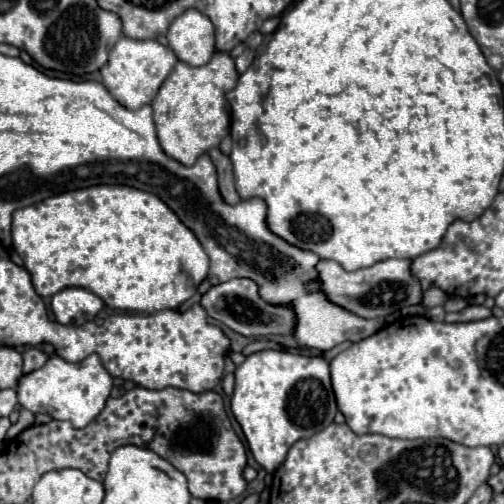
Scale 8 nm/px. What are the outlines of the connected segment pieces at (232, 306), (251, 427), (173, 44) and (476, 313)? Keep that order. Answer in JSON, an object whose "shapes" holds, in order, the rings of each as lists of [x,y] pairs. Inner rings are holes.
{"shapes":[[[[232,278],[228,282],[220,282],[212,286],[206,294],[202,294],[200,306],[206,310],[206,314],[228,326],[230,330],[246,336],[246,338],[258,338],[258,336],[290,336],[296,330],[296,312],[290,304],[270,304],[264,298],[260,298],[260,286],[252,278]]],[[[262,350],[250,354],[234,372],[236,386],[230,398],[230,410],[248,440],[254,460],[274,472],[290,446],[334,422],[338,412],[332,394],[328,362],[320,356],[302,356],[278,350]]],[[[186,10],[170,24],[168,44],[178,60],[190,66],[204,66],[216,52],[214,24],[198,10]]],[[[468,306],[460,312],[452,312],[446,314],[446,322],[472,322],[472,320],[482,320],[482,318],[490,318],[492,310],[486,306]]]]}

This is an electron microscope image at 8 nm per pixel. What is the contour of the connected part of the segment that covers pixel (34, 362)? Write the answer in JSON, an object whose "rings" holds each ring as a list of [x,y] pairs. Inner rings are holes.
{"rings":[[[28,348],[24,352],[24,372],[32,372],[34,368],[40,368],[42,364],[46,364],[48,354],[38,350],[38,348]]]}

